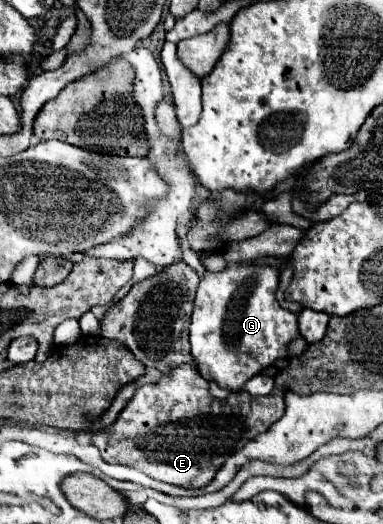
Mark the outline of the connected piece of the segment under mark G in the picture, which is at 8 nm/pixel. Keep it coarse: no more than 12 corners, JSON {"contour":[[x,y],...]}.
{"contour":[[273,266],[207,272],[191,316],[199,374],[239,390],[287,358],[297,316]]}

